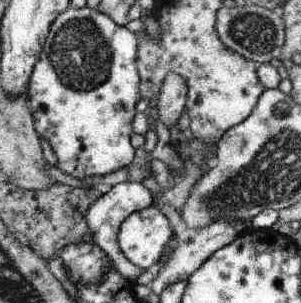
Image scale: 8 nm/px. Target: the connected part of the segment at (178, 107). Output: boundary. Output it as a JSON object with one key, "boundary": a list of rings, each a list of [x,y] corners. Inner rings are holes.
{"boundary":[[[170,73],[163,78],[161,92],[158,96],[157,120],[170,129],[178,124],[180,115],[185,111],[188,87],[185,79],[177,73]]]}

